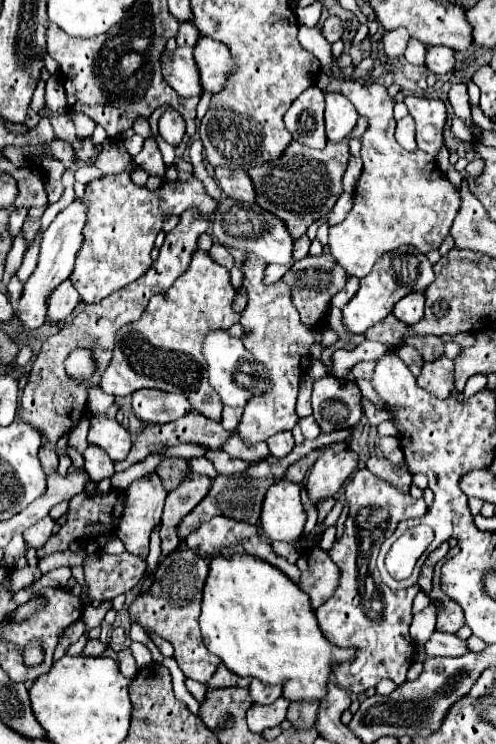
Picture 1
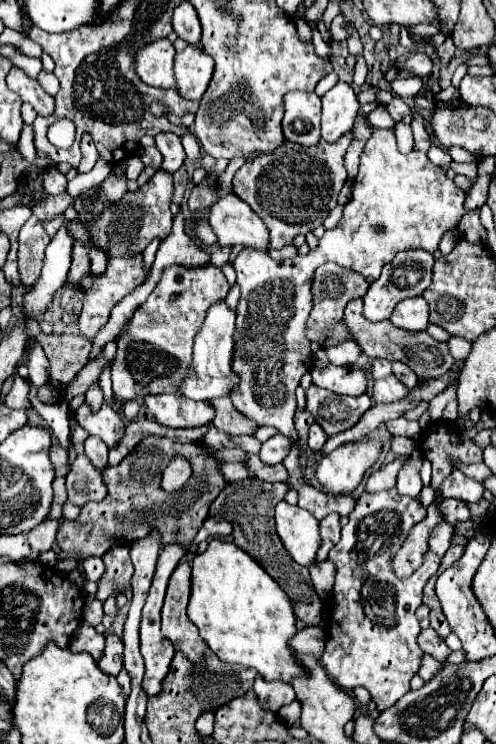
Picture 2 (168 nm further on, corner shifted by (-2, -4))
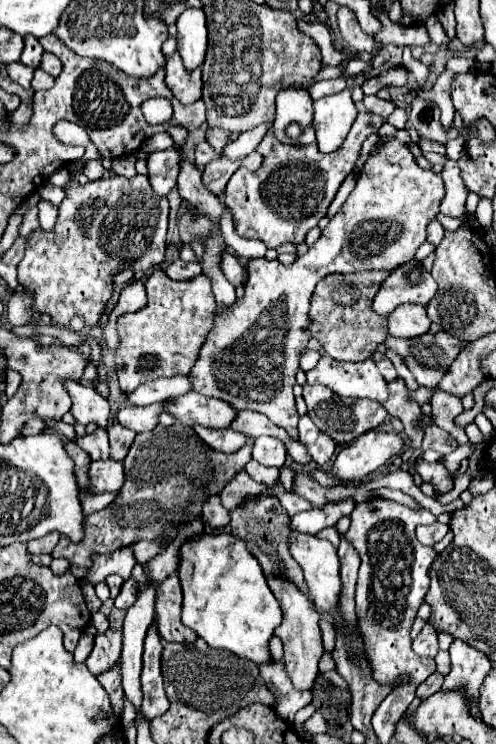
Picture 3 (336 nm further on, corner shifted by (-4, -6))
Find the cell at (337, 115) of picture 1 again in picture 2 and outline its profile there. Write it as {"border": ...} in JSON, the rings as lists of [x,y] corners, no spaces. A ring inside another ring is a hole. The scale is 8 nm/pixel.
{"border":[[[337,82],[323,98],[323,114],[321,114],[321,128],[323,128],[323,140],[335,142],[345,132],[353,128],[355,116],[359,112],[359,100],[355,90],[345,84]]]}

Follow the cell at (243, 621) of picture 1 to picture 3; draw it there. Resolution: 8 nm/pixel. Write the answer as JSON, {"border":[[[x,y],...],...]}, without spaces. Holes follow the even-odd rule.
{"border":[[[203,534],[181,546],[179,578],[183,588],[183,624],[195,630],[211,648],[229,650],[255,664],[271,664],[273,656],[269,652],[269,640],[281,620],[281,608],[273,592],[267,588],[267,580],[261,564],[253,560],[247,552],[245,542],[233,534]]]}

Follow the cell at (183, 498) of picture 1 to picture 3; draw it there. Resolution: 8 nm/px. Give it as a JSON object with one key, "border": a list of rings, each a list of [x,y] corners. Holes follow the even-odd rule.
{"border":[[[157,622],[151,624],[147,638],[145,638],[145,652],[143,652],[143,672],[141,672],[141,690],[143,690],[143,706],[141,714],[149,720],[161,716],[169,708],[169,700],[163,688],[163,674],[161,674],[161,636],[157,632]]]}

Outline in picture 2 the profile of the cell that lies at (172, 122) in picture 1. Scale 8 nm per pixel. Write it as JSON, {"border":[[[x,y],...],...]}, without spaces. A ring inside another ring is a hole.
{"border":[[[167,132],[167,134],[159,134],[155,136],[155,142],[157,142],[157,150],[163,154],[163,162],[161,162],[161,168],[163,172],[177,172],[185,160],[185,150],[181,146],[181,138]]]}

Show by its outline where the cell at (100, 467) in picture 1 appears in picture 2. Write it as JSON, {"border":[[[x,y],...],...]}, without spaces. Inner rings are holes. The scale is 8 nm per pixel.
{"border":[[[89,436],[83,446],[85,446],[85,454],[89,456],[89,460],[103,470],[107,466],[107,446],[95,436]]]}

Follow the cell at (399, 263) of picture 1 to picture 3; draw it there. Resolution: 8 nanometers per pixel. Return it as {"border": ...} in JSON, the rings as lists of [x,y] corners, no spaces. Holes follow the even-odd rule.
{"border":[[[409,260],[397,266],[381,284],[377,296],[373,298],[373,312],[379,316],[389,316],[397,306],[413,302],[427,304],[437,292],[437,282],[431,272],[417,260]]]}

